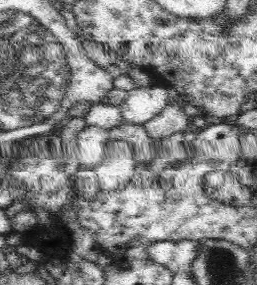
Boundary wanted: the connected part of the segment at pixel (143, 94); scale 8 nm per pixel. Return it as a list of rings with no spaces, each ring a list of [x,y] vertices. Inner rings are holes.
[[[159,85],[137,86],[128,91],[127,98],[118,107],[126,123],[144,125],[168,105],[167,89]]]

